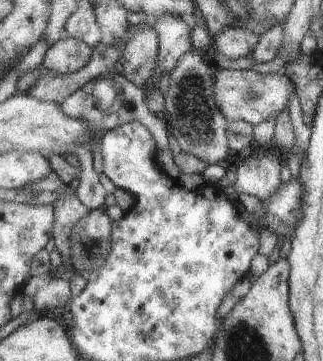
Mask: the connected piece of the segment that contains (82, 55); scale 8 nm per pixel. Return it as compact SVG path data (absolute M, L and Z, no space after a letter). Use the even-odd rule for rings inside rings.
M60 37L45 50L41 66L48 71L72 73L84 67L91 55L91 47L74 38Z

